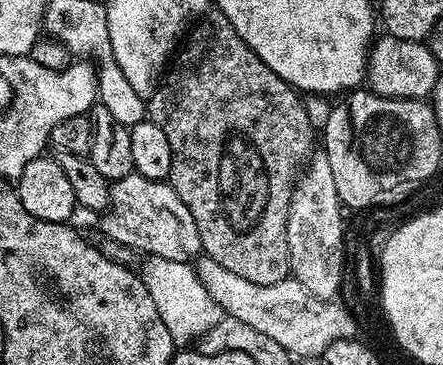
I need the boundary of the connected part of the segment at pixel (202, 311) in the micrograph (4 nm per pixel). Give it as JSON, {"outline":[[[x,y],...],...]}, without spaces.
{"outline":[[[152,255],[144,258],[145,266],[139,269],[141,282],[147,287],[147,291],[151,295],[151,299],[155,299],[155,307],[159,311],[159,319],[163,319],[163,323],[167,327],[167,331],[171,331],[174,342],[189,341],[185,343],[193,343],[204,337],[207,331],[211,331],[211,327],[215,327],[215,323],[219,323],[222,319],[223,312],[218,303],[215,303],[211,295],[208,294],[206,287],[200,282],[196,268],[190,262],[176,261],[175,259],[163,259]]]}

